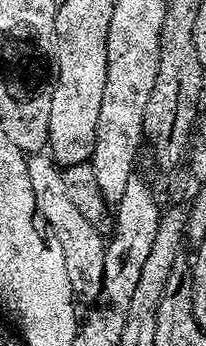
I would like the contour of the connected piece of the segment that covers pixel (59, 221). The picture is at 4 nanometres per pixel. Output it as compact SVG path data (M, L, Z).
M28 155L27 169L29 186L33 186L35 211L41 217L42 223L44 225L47 223L51 227L48 228L50 235L55 236L57 242L61 242L61 250L65 254L65 270L69 270L69 286L72 293L80 301L97 301L102 293L102 279L105 278L107 245L104 233L97 231L93 222L88 222L85 214L81 214L81 210L77 210L77 206L69 199L63 169L51 159L50 155Z

